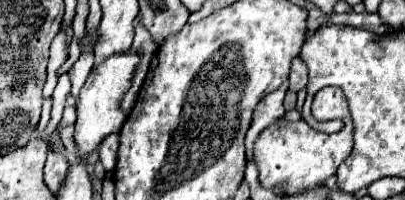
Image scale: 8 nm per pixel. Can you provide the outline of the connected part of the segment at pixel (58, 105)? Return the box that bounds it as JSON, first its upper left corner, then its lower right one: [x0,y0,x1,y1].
[37,72,71,142]

